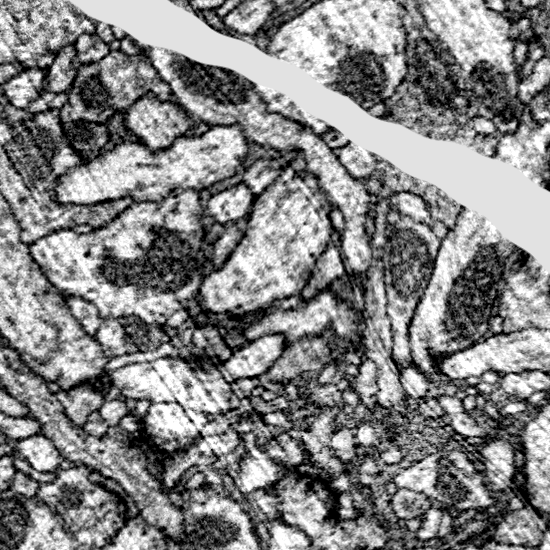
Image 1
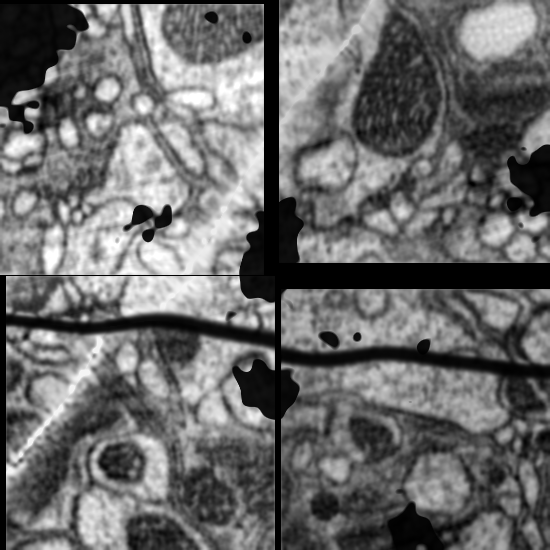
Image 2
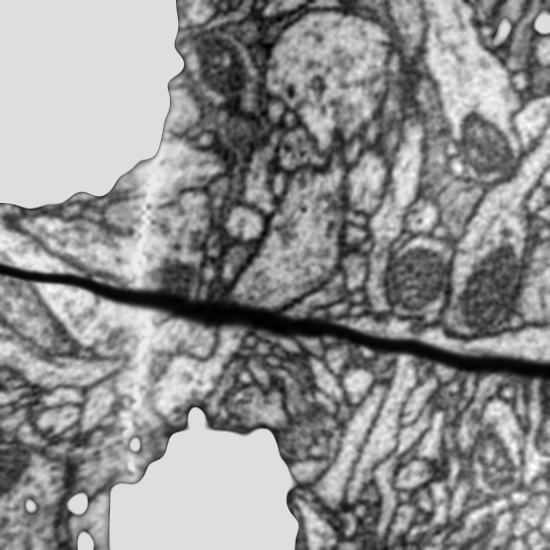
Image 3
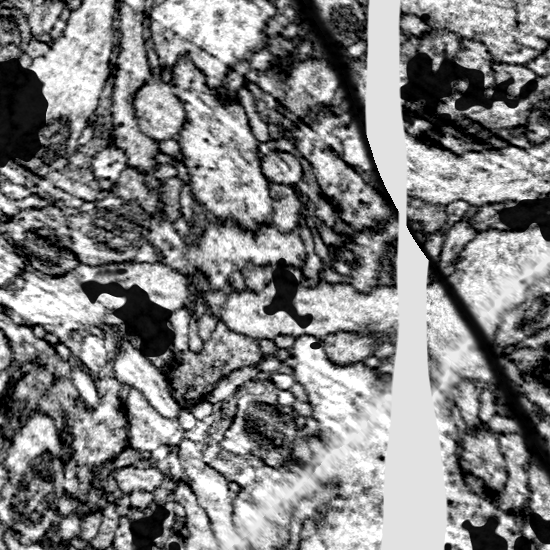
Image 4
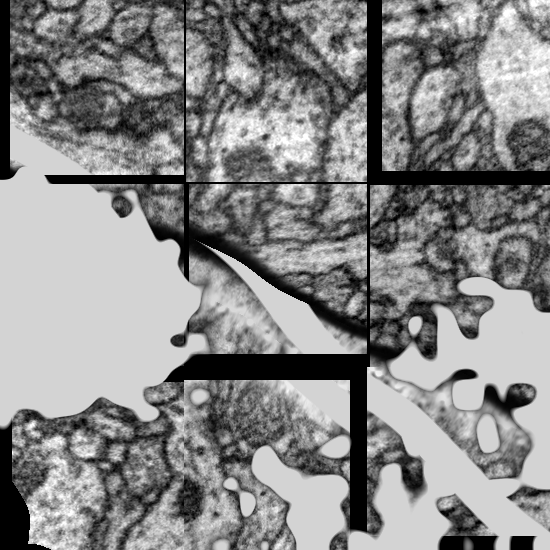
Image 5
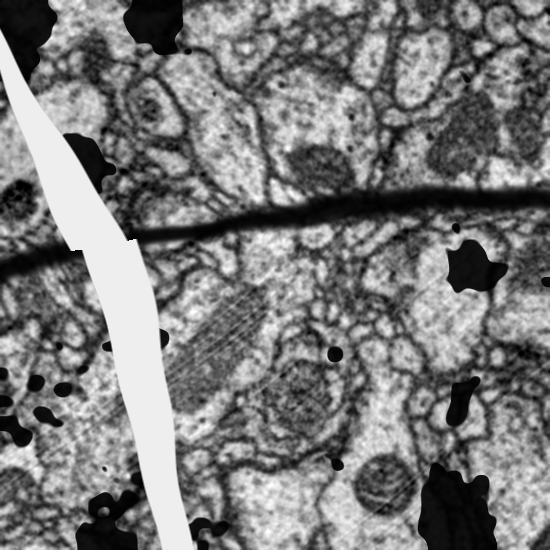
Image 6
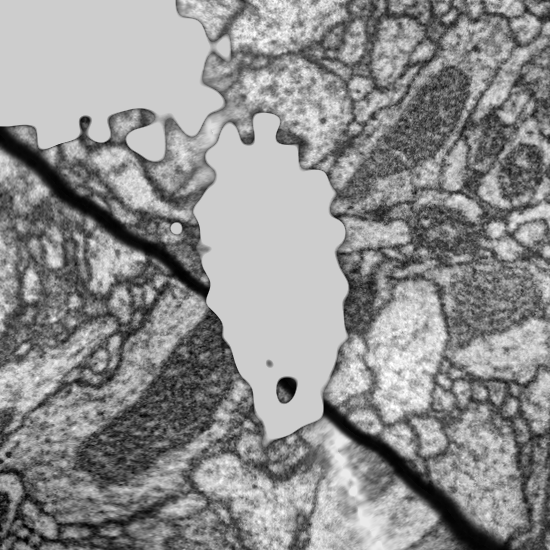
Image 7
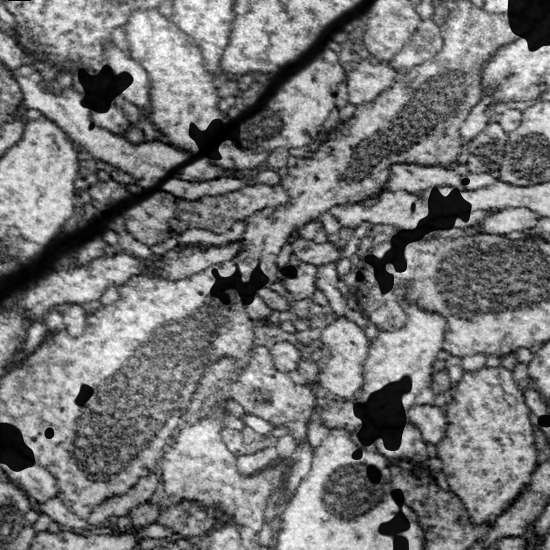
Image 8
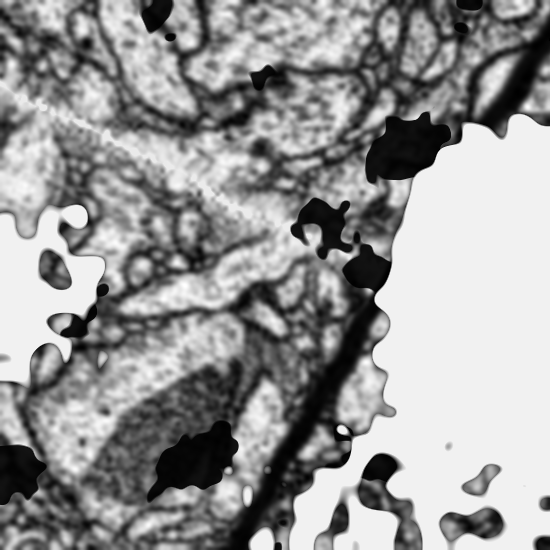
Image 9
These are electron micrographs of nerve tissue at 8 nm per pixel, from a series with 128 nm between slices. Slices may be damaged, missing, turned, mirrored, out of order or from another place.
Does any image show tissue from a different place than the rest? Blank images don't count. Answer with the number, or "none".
2

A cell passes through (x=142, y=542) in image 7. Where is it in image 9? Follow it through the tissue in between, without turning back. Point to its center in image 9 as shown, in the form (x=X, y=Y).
(x=193, y=530)

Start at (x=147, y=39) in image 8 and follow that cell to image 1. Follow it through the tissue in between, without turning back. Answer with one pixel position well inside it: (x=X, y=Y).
(x=287, y=226)

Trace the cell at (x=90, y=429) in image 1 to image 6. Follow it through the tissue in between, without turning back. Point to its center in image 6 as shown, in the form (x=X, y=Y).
(x=421, y=403)

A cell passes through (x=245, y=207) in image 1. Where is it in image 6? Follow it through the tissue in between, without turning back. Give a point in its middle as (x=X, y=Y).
(x=289, y=197)

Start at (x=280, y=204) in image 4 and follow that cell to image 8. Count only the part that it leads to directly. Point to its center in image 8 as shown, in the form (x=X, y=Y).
(x=216, y=214)

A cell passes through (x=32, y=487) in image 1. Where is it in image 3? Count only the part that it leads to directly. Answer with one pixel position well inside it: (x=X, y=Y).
(x=25, y=434)

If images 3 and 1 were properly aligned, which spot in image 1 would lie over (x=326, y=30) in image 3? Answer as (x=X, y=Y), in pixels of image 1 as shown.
(x=336, y=11)

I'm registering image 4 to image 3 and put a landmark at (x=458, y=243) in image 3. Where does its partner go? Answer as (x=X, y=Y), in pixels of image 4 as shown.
(x=74, y=209)

